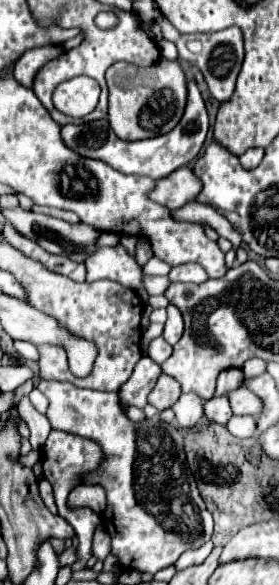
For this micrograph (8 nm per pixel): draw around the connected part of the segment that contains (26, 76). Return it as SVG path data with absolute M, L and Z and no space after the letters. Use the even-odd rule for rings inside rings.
M47 45L26 51L17 62L17 80L23 86L32 88L35 74L49 62L63 54L61 46Z

